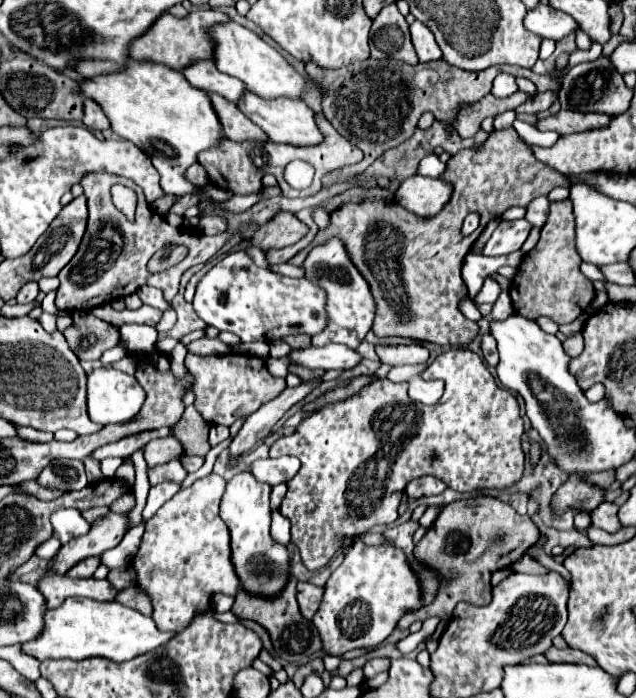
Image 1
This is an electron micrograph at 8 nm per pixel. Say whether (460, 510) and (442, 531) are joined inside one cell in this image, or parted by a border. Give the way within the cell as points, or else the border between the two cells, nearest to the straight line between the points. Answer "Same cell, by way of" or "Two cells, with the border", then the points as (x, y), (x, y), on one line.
Same cell, by way of (452, 522)

